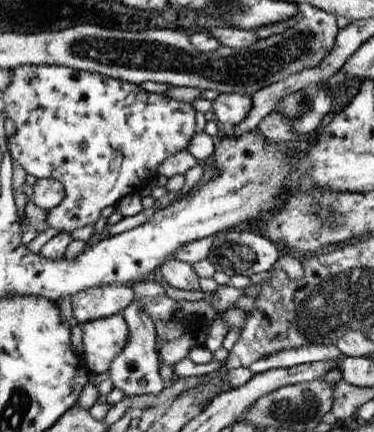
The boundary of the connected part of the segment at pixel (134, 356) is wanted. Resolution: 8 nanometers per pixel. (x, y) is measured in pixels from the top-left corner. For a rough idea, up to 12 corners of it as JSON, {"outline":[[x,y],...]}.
{"outline":[[135,296],[108,376],[123,396],[158,394],[155,326]]}

